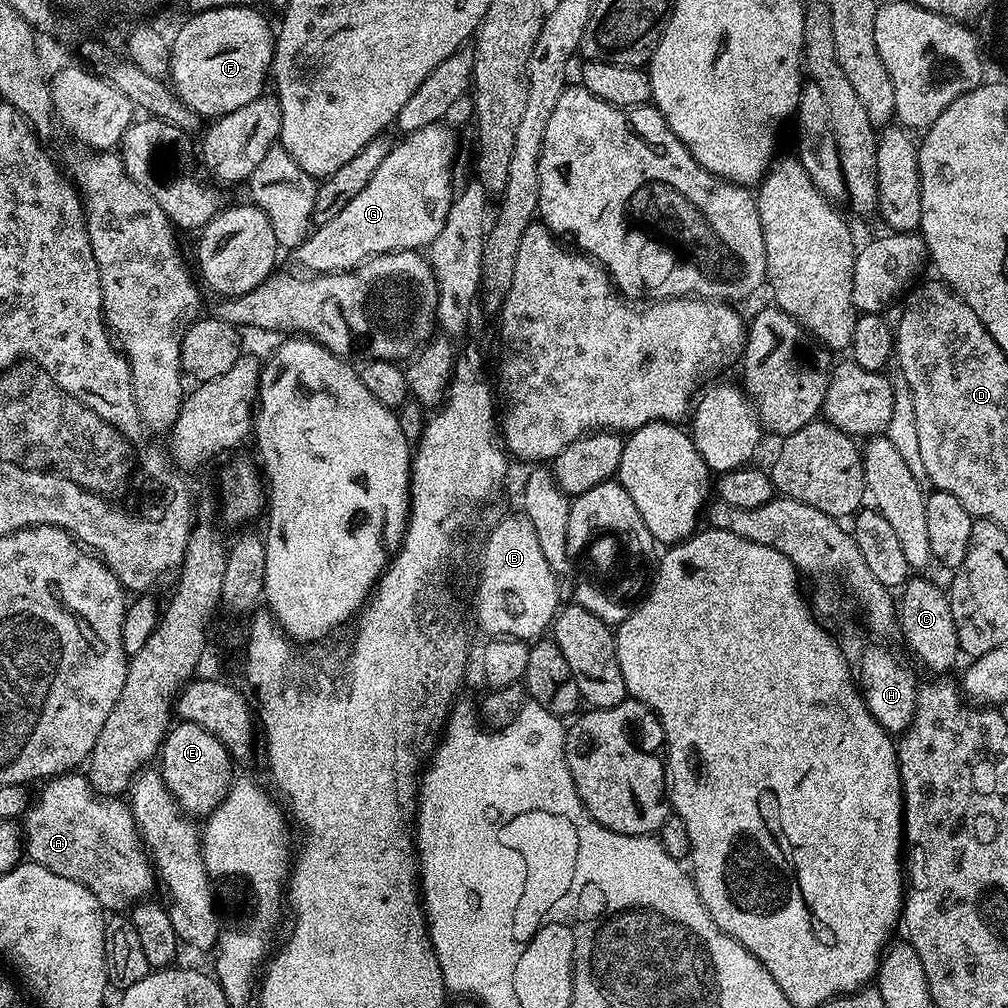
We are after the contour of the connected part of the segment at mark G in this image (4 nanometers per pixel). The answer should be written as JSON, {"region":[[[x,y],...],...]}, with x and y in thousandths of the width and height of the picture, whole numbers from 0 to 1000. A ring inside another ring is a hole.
{"region":[[[438,121],[428,123],[419,129],[411,129],[400,136],[401,140],[390,142],[387,153],[379,157],[379,165],[371,169],[371,177],[363,181],[363,188],[358,188],[352,196],[343,200],[343,205],[327,220],[316,223],[295,246],[289,247],[288,254],[295,267],[306,272],[318,270],[344,270],[353,266],[367,254],[378,254],[380,250],[408,250],[421,248],[431,240],[442,220],[450,193],[450,164],[452,158],[452,134],[448,127]]]}

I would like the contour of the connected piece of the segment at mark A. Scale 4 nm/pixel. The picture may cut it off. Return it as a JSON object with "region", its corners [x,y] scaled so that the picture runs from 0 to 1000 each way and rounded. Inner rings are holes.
{"region":[[[68,764],[53,770],[43,779],[40,794],[33,793],[22,810],[22,837],[31,856],[46,859],[62,871],[69,871],[85,879],[97,891],[104,903],[127,903],[131,898],[152,888],[151,880],[156,880],[157,870],[151,860],[147,842],[139,832],[131,803],[122,793],[96,788],[86,769]]]}

